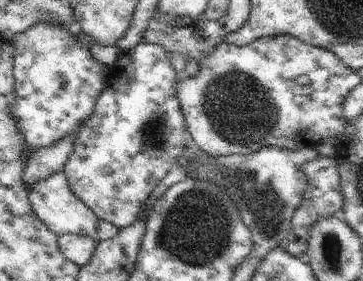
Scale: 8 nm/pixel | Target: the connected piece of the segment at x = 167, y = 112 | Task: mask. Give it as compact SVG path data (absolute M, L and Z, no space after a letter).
M139 42L135 47L121 50L110 67L107 85L95 104L95 110L76 137L73 153L63 170L77 199L97 218L115 225L119 230L137 221L144 202L185 154L191 142L187 120L181 112L181 102L175 90L181 79L171 64L171 58L173 52L149 42Z

